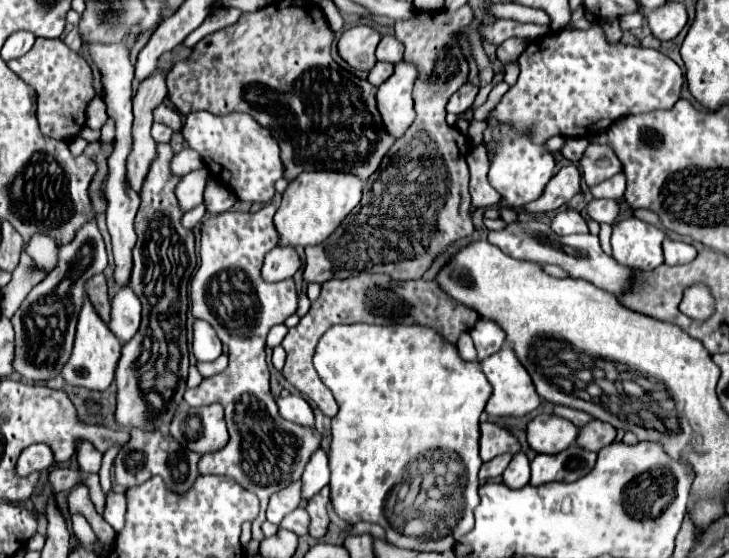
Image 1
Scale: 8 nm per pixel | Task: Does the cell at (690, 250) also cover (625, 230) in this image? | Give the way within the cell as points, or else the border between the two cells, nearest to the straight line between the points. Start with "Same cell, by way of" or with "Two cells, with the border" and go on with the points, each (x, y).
Two cells, with the border (665, 262), (663, 256), (662, 243), (664, 242), (664, 239), (667, 237)

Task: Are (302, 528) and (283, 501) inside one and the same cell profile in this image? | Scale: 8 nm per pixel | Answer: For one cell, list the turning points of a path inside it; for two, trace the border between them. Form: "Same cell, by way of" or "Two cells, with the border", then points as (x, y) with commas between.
Two cells, with the border (281, 528), (281, 522), (284, 520), (284, 517), (288, 513), (295, 511), (299, 506), (301, 506)

